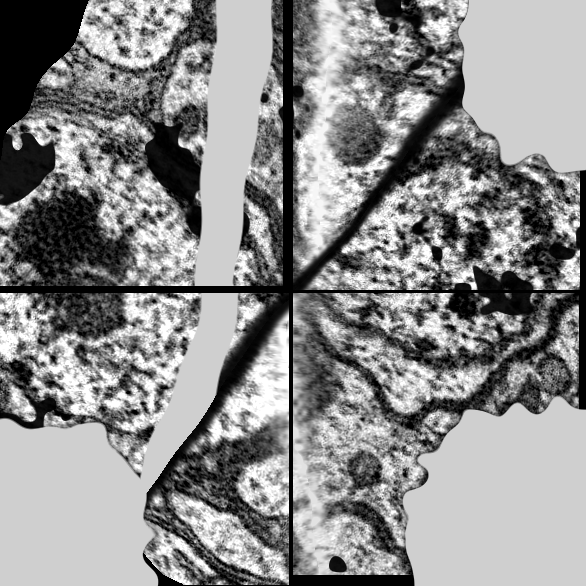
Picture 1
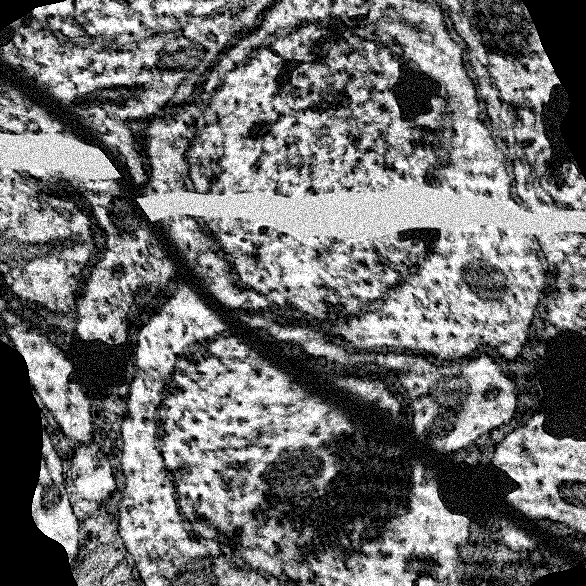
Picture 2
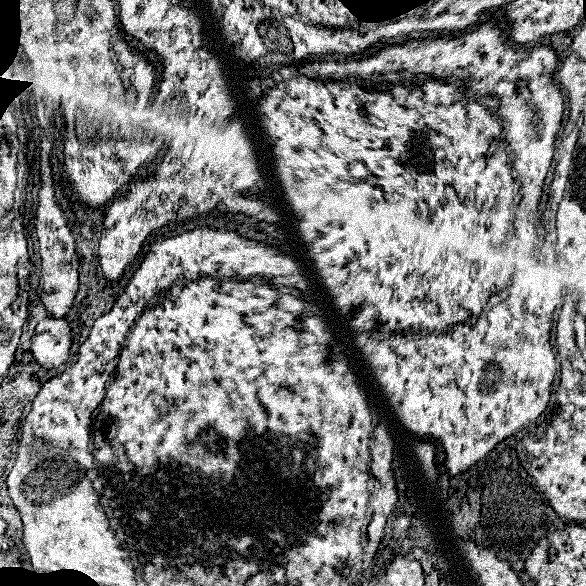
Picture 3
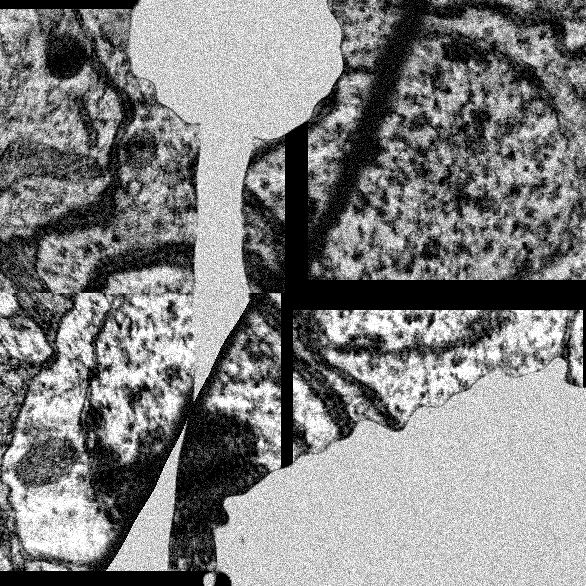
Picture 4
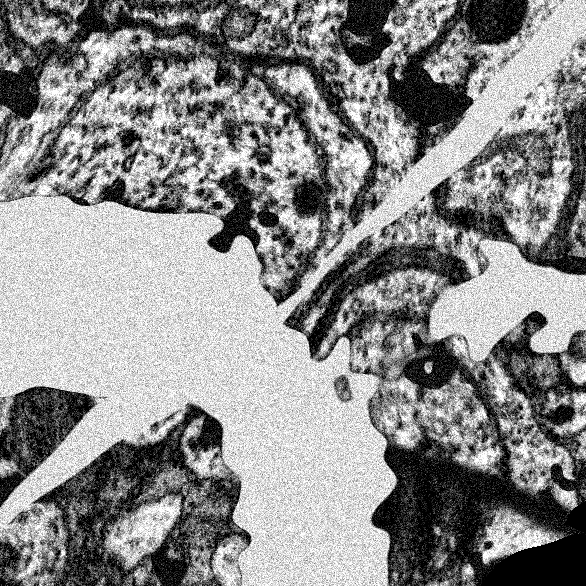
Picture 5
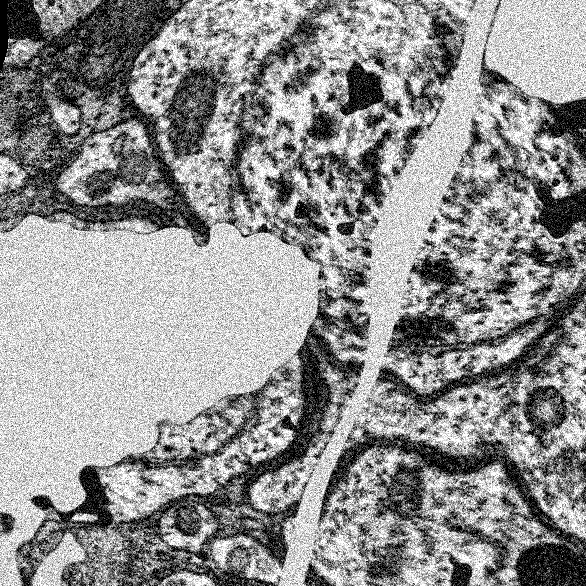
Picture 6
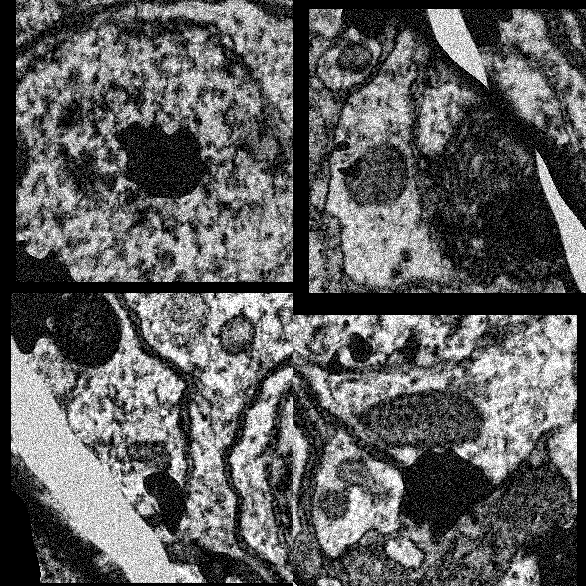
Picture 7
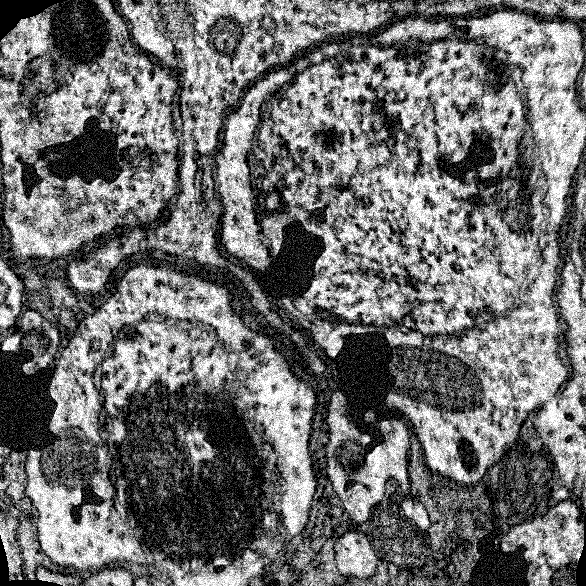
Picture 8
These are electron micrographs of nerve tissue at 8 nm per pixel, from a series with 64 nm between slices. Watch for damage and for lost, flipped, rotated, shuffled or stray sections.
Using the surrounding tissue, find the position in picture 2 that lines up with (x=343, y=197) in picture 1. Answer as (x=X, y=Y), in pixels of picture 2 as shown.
(x=422, y=281)

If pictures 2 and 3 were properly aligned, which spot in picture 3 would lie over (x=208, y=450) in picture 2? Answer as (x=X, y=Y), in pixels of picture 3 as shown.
(x=152, y=374)

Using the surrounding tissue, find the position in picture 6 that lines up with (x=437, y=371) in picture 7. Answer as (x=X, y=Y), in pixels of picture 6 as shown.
(x=238, y=100)

